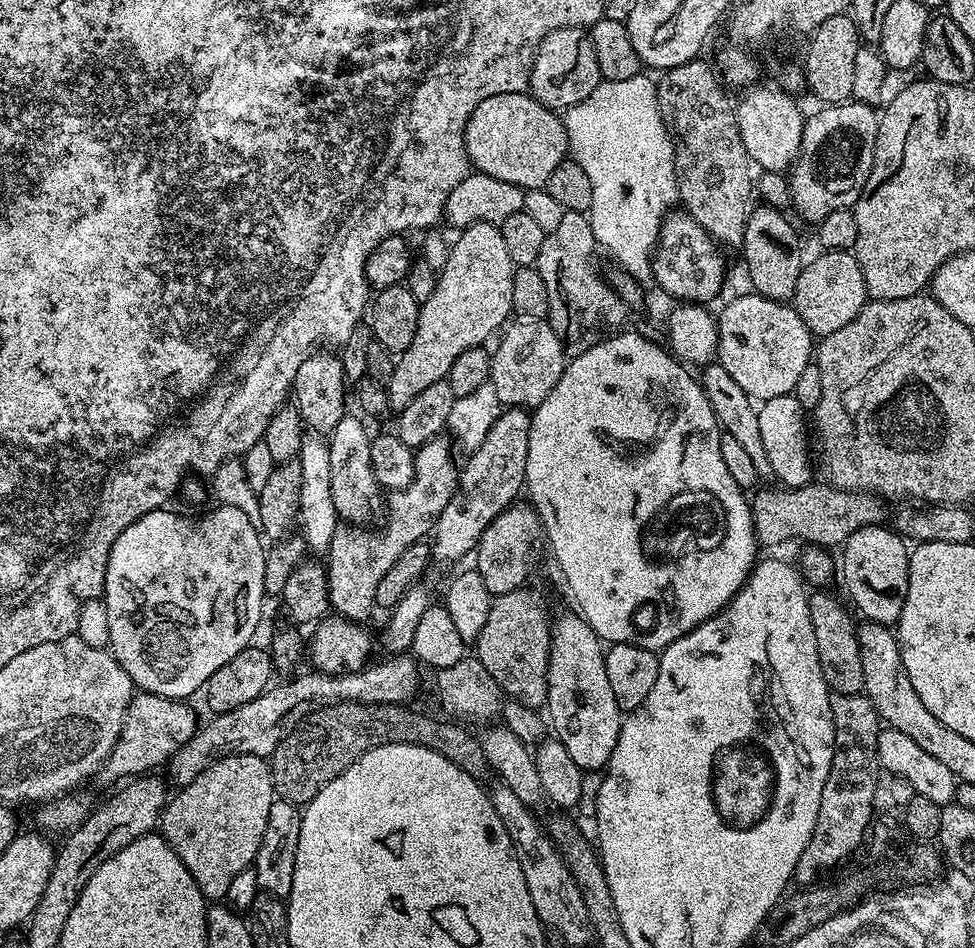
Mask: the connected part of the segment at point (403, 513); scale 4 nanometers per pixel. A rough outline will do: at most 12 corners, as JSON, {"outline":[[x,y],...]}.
{"outline":[[447,435],[415,449],[384,532],[327,553],[328,602],[367,621],[382,574],[435,528],[460,482]]}

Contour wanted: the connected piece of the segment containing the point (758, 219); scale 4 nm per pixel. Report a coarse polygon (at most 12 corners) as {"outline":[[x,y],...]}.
{"outline":[[753,207],[744,231],[751,291],[791,301],[804,269],[796,228]]}

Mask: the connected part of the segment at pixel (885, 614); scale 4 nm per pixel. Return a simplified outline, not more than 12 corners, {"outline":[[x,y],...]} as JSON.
{"outline":[[871,524],[842,545],[857,613],[895,625],[908,593],[905,537]]}

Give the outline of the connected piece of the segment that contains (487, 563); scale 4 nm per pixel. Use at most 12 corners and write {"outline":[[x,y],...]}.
{"outline":[[507,508],[482,534],[474,571],[493,598],[529,583],[540,516]]}

